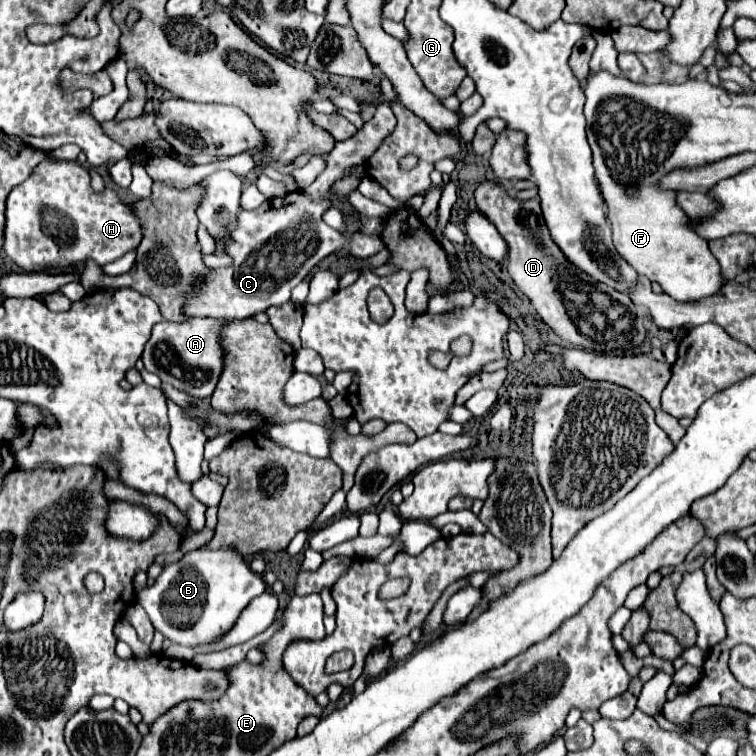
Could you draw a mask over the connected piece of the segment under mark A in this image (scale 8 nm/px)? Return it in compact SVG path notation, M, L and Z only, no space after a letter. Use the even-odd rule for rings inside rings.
M192 317L184 323L172 323L172 321L160 321L152 329L152 337L144 347L142 361L144 367L158 375L164 383L170 383L194 399L206 399L214 393L218 377L222 373L224 365L224 349L220 345L220 333L224 323L218 319L208 317ZM172 359L176 363L172 363ZM180 361L180 363L178 363Z

